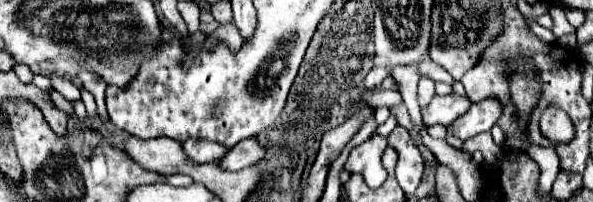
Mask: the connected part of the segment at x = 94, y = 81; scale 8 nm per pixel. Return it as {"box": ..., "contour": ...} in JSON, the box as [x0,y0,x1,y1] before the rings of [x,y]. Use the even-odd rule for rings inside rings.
{"box":[78,70,108,122],"contour":[[[80,70],[78,72],[78,78],[82,80],[82,86],[96,98],[96,104],[98,104],[98,114],[102,116],[102,120],[106,122],[108,120],[108,114],[106,114],[106,106],[104,106],[104,90],[106,90],[106,82],[94,74],[94,72],[88,72],[88,70]]]}

